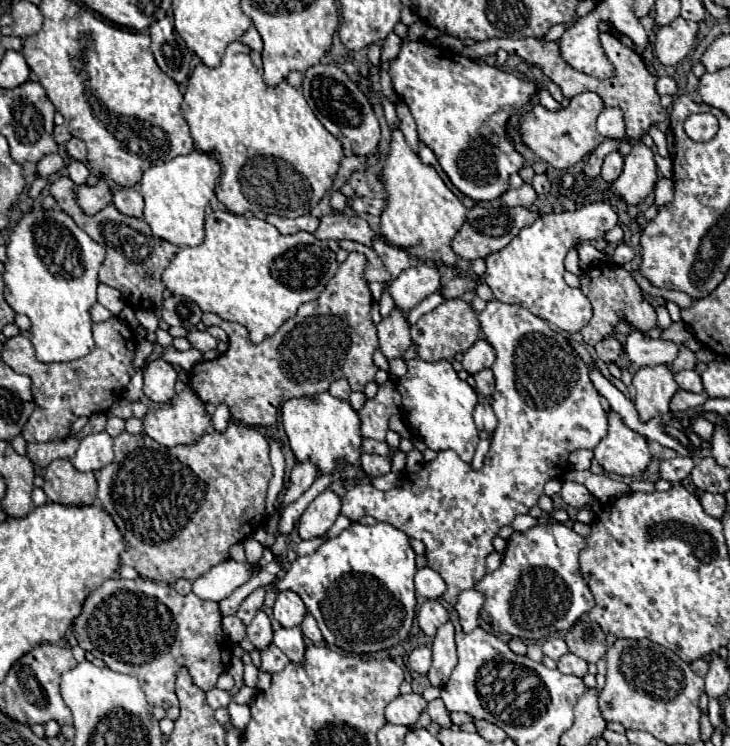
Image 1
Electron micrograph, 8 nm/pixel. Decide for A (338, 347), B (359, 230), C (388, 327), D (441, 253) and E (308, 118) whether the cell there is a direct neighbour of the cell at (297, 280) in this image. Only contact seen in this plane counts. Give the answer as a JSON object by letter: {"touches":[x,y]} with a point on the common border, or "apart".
{"A":{"touches":[281,324]},"B":{"touches":[319,238]},"C":"apart","D":"apart","E":{"touches":[233,212]}}

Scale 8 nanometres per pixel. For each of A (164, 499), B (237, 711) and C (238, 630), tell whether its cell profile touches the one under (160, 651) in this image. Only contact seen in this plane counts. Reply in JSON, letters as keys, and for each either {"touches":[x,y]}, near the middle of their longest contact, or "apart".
{"A":{"touches":[156,581]},"B":"apart","C":{"touches":[221,625]}}

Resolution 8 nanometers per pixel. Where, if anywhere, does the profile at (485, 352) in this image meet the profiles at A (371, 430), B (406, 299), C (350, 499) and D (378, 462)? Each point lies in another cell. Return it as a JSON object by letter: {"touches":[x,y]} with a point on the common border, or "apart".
{"A":"apart","B":"apart","C":{"touches":[493,349]},"D":"apart"}

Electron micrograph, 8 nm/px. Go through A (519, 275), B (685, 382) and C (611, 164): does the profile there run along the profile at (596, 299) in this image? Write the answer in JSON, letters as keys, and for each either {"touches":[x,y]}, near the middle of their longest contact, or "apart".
{"A":{"touches":[590,304]},"B":"apart","C":"apart"}

